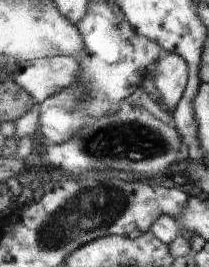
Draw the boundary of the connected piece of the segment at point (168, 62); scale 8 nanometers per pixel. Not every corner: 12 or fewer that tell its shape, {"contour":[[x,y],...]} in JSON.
{"contour":[[175,53],[157,61],[156,88],[172,114],[188,86],[188,63]]}

